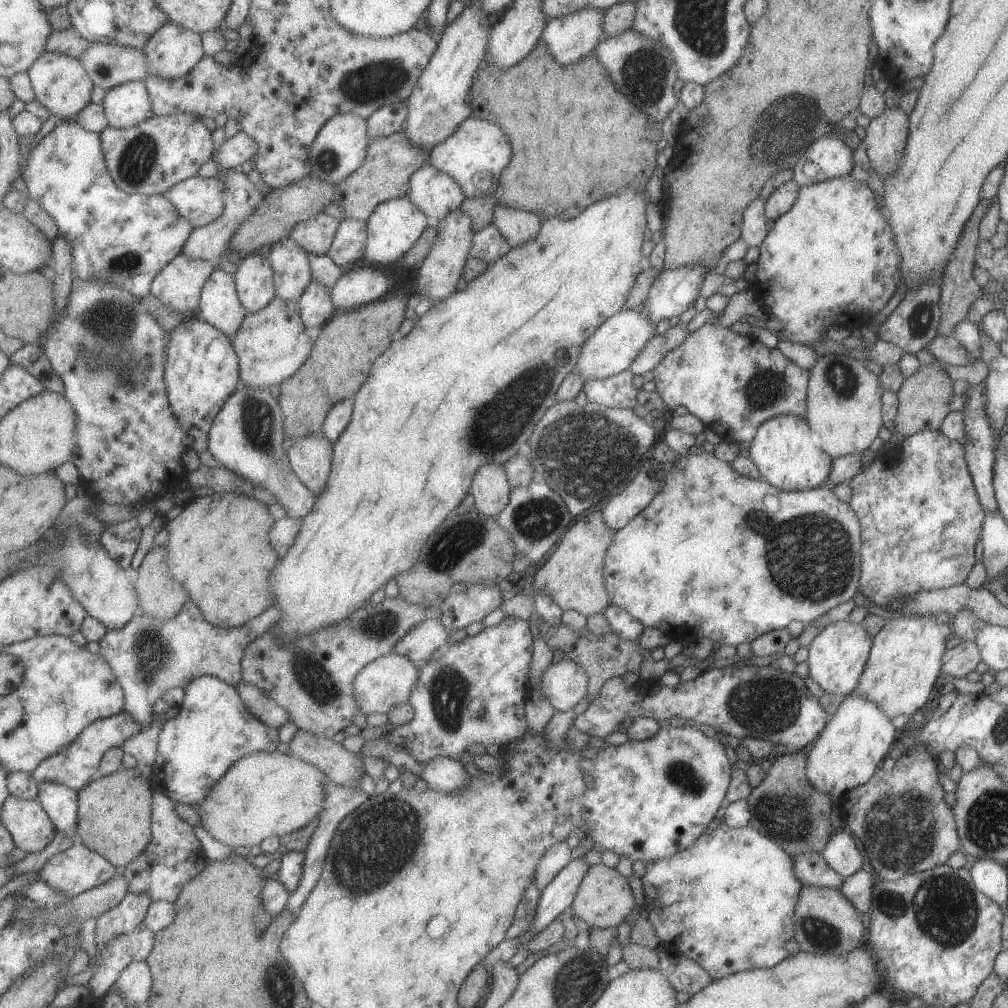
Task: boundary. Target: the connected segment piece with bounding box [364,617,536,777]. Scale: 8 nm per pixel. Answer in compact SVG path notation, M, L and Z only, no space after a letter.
M508 617L498 626L487 627L478 636L468 636L462 642L448 646L443 653L432 656L428 663L420 666L420 682L411 698L417 710L416 718L408 724L395 726L384 738L370 739L364 748L364 755L388 760L402 772L412 772L422 777L426 764L430 764L434 758L458 758L472 744L496 744L502 749L509 746L510 742L522 740L530 730L526 696L532 689L530 672L534 650L536 640L532 626L526 619L518 617Z

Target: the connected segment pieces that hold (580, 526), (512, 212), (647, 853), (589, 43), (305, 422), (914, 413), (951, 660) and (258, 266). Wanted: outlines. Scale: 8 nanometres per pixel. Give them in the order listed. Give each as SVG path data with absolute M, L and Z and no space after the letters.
M593 511L578 521L564 537L555 553L538 570L534 596L548 592L564 610L577 610L586 616L604 613L611 604L611 595L604 584L604 556L612 542L612 532L606 528L601 511Z
M500 204L496 210L495 223L512 242L513 248L518 248L540 236L545 220L542 215L534 214L533 211L516 210L512 206Z
M664 723L658 730L658 734L652 738L643 741L628 741L621 745L608 745L606 748L599 748L597 751L598 758L593 760L594 772L591 772L594 782L586 790L586 798L584 798L586 831L592 835L595 847L612 850L618 856L626 856L632 862L640 860L640 862L644 862L646 865L650 864L650 862L664 860L664 858L668 858L672 854L686 850L688 846L692 846L700 838L701 834L704 834L704 831L708 829L708 824L714 820L718 808L722 806L722 800L726 796L733 771L733 767L726 757L725 746L720 741L702 733L698 726L690 724L686 724L682 728L674 728L674 726Z
M590 6L578 10L574 14L554 18L548 24L542 41L552 48L552 52L554 52L554 56L556 56L558 62L562 62L566 66L568 64L576 64L582 58L586 58L588 54L593 54L598 43L605 38L604 30L602 30L602 26L604 26L604 14L606 14L606 9L602 10L602 8L592 8Z
M394 293L363 307L335 313L318 334L312 356L302 366L300 374L294 374L281 384L282 398L279 396L279 399L286 415L286 434L290 442L324 432L331 408L340 400L356 398L378 358L395 342L396 332L400 332L406 322L406 312L408 296Z
M938 361L921 365L912 376L904 380L900 387L899 411L893 420L894 430L905 437L920 431L939 430L942 421L950 412L950 400L954 396L953 385L952 378Z
M961 642L942 654L941 674L947 679L965 678L969 672L983 668L981 654L975 642Z
M262 252L238 259L236 272L240 298L249 313L260 312L277 297L276 270L271 259Z

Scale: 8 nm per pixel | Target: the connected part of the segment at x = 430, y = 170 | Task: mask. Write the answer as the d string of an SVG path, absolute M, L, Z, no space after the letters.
M426 163L414 178L410 198L432 219L439 223L456 212L467 201L468 194L454 176L442 172L434 164Z

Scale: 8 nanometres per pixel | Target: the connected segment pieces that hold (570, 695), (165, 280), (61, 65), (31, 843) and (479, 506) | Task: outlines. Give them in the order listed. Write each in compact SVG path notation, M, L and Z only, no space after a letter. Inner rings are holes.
M556 657L546 672L542 674L541 688L542 693L546 695L546 698L549 698L549 701L552 702L558 711L570 711L576 708L586 696L589 696L591 676L582 664L565 657L558 661Z
M180 254L153 284L153 296L188 318L200 317L203 290L216 266L208 260L192 260Z
M47 51L32 66L29 73L40 102L44 106L48 106L54 115L62 117L63 120L66 118L74 119L88 105L92 104L95 82L81 58Z
M11 795L4 806L2 820L14 834L17 845L29 853L46 850L58 832L40 798L24 800Z
M488 464L475 475L472 493L476 510L480 510L484 516L498 518L510 504L514 488L506 465Z

